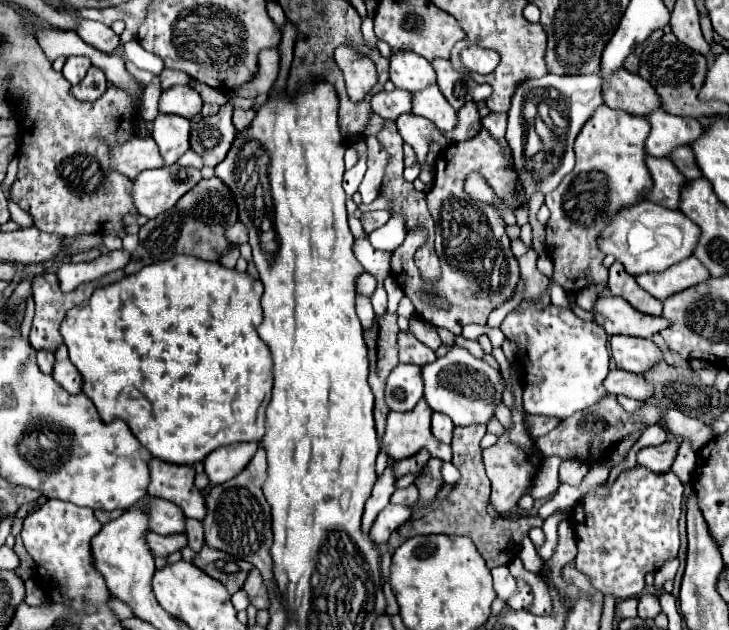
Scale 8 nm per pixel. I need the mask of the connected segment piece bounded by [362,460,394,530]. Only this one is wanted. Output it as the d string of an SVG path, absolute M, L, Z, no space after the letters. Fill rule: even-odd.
M388 460L388 468L386 472L378 478L378 482L374 484L374 490L372 490L372 496L368 498L366 502L366 508L364 508L364 518L362 518L362 524L364 524L364 530L370 530L370 526L374 524L376 516L380 510L384 510L384 506L390 502L390 496L394 492L394 476L392 476L392 460Z

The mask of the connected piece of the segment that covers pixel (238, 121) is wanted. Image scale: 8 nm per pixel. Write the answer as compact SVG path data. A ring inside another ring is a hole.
M236 108L234 110L234 116L232 116L232 122L236 128L244 128L252 122L252 116L254 116L254 110L244 110L244 108Z

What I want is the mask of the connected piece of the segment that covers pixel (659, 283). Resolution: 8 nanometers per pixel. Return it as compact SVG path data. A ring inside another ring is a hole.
M690 256L682 262L670 266L664 272L652 272L652 274L640 274L636 276L636 282L654 298L664 300L666 296L672 296L684 288L690 288L690 284L700 284L708 280L710 274L700 264L698 258Z

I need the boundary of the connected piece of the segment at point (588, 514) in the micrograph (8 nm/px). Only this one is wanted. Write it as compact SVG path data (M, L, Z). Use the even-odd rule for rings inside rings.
M636 466L630 470L622 470L612 482L606 480L598 488L590 488L588 492L584 492L578 504L570 510L568 522L574 524L576 544L578 544L576 566L584 574L588 574L594 586L604 594L612 592L616 598L638 596L644 588L644 576L648 572L656 572L666 560L672 560L678 556L678 546L680 546L678 518L682 508L684 484L672 470L664 474L654 474L654 472L648 472L646 468ZM598 488L608 488L608 494L600 496L596 492Z

